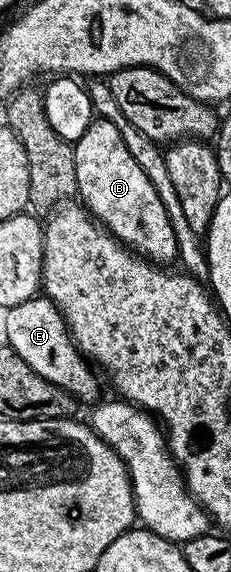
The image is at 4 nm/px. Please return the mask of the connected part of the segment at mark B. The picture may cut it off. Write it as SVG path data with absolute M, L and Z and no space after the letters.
M101 120L91 122L84 136L73 143L73 148L77 197L81 205L135 254L155 264L170 264L178 254L178 238L174 235L170 214L145 168L130 155L117 124Z

